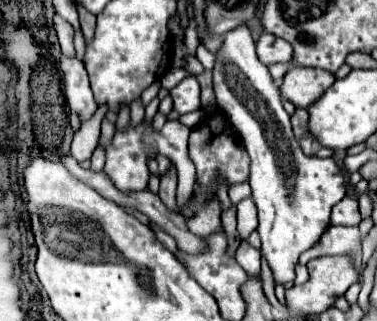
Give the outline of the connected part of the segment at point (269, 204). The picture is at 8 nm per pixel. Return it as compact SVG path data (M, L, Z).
M239 25L225 33L225 41L215 53L215 67L213 67L213 89L217 97L219 109L225 113L229 123L237 129L243 139L243 147L251 157L251 173L249 185L253 189L253 199L259 211L259 235L261 235L261 253L267 259L275 283L287 283L295 279L295 263L299 255L313 247L323 231L329 227L331 207L345 197L345 171L333 159L319 159L319 157L305 157L293 137L291 121L287 111L283 109L279 87L271 79L267 67L255 55L255 41L245 25Z

